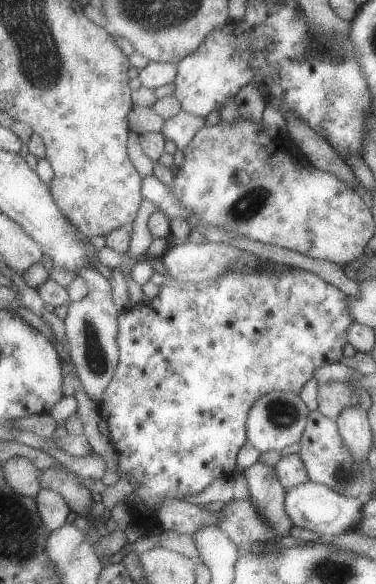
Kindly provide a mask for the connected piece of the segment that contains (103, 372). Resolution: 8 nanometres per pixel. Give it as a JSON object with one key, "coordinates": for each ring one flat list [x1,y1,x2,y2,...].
{"coordinates":[[86,267,80,269,79,274,86,280,90,291,86,298,72,302,69,314,65,318,70,358,84,390,88,391,92,400,102,404,121,365,119,332,122,311,116,306,112,282,102,272,93,267]]}

